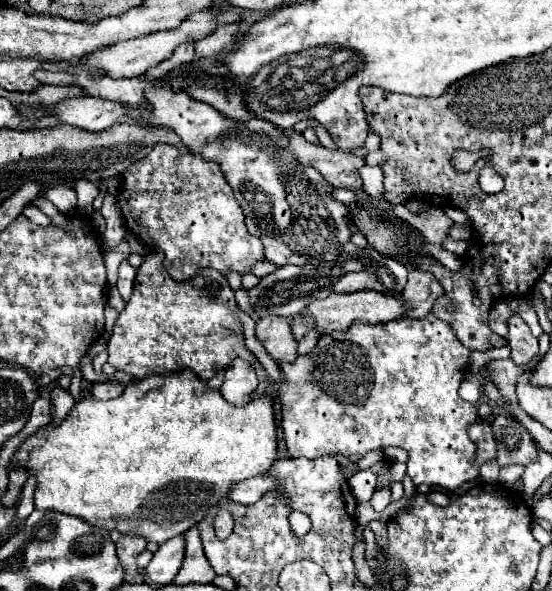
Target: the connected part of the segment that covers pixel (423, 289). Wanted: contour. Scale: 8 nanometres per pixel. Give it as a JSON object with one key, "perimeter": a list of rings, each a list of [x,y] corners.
{"perimeter":[[[414,266],[408,270],[408,290],[402,290],[402,298],[412,302],[412,314],[408,314],[408,318],[422,320],[430,314],[434,300],[442,294],[442,286],[432,274],[426,274]]]}

